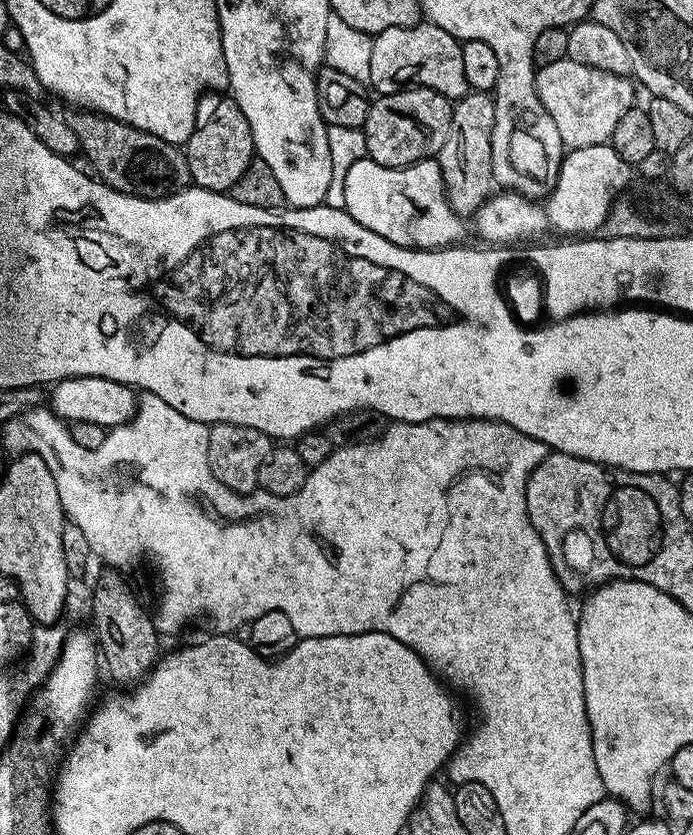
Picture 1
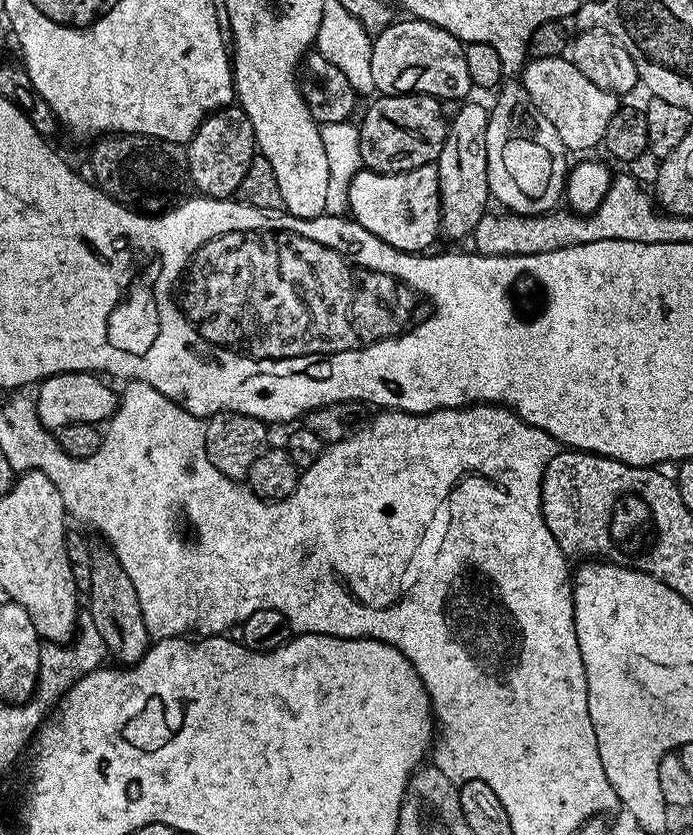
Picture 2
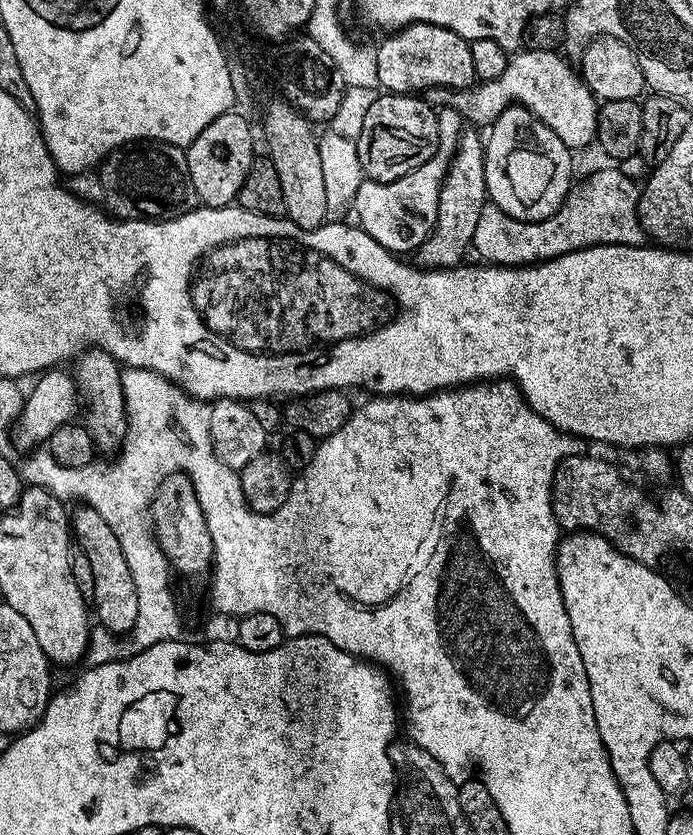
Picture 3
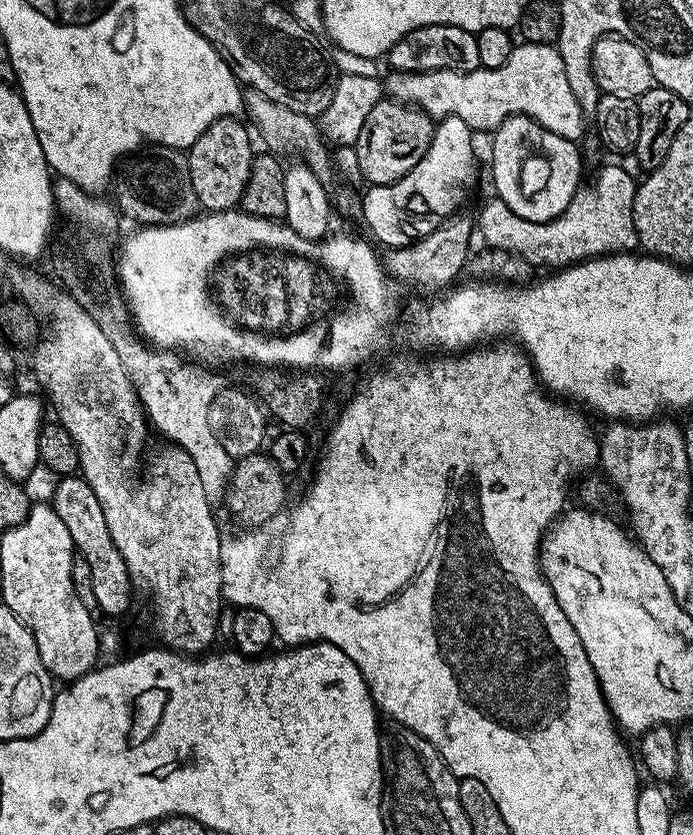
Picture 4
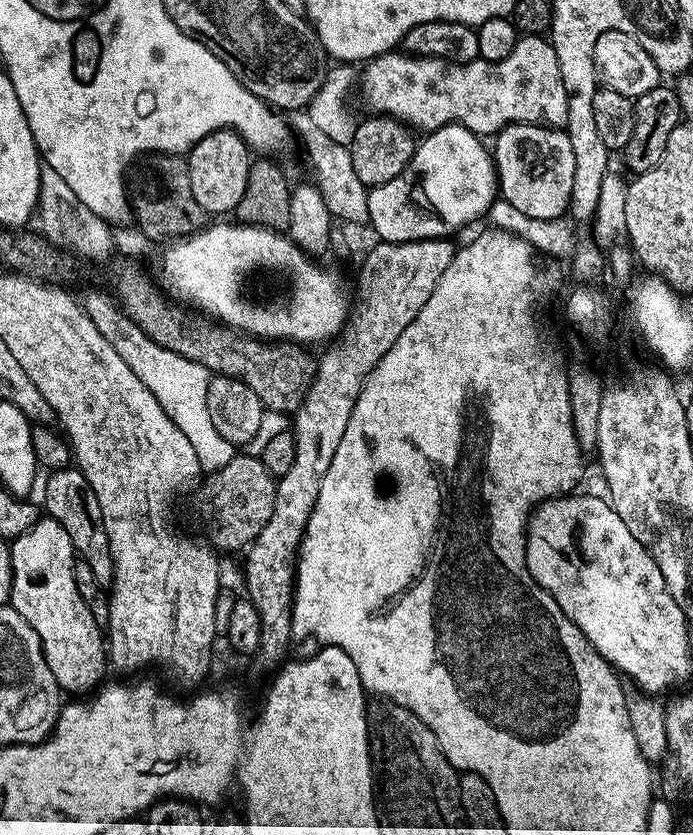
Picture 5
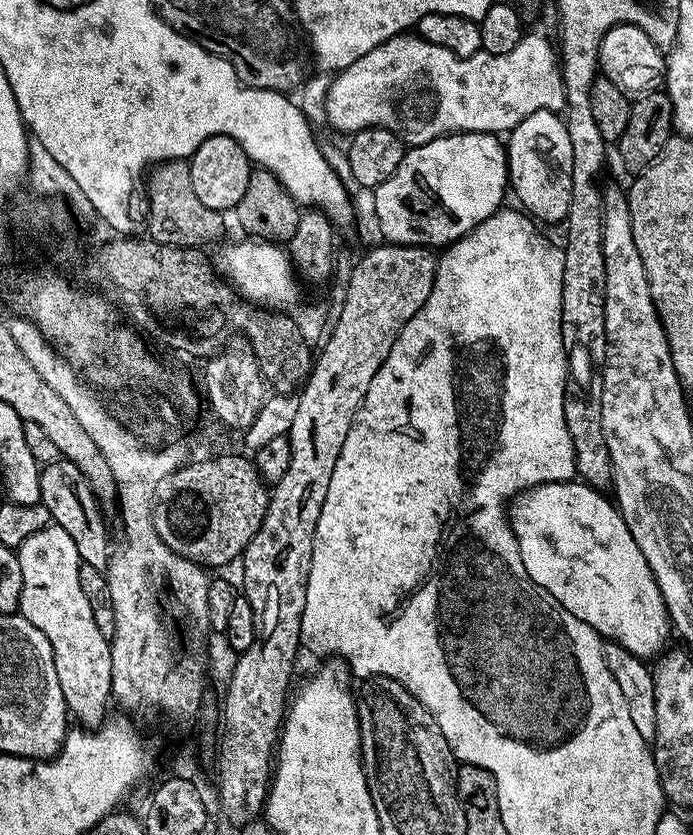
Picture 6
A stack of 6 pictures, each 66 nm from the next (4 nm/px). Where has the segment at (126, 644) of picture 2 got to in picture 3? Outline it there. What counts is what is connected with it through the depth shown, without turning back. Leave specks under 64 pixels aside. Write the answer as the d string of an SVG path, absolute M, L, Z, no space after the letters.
M76 506L70 512L70 532L74 537L75 547L86 554L86 559L90 561L90 570L94 574L94 598L91 600L91 607L94 609L94 616L100 619L99 627L105 632L113 634L127 634L138 622L138 590L134 590L134 577L130 575L130 566L126 563L126 554L122 554L122 546L118 546L118 538L114 530L110 530L110 525L106 523L106 518L98 514L98 510L87 506Z

